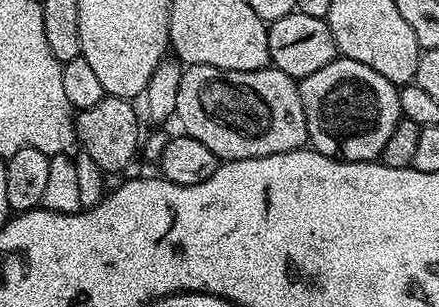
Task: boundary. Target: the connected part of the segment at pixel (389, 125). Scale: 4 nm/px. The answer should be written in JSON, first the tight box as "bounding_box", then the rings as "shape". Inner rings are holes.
{"bounding_box":[299,56,402,162],"shape":[[[338,56],[331,64],[319,68],[319,72],[311,72],[311,76],[300,79],[299,89],[307,116],[308,145],[328,158],[339,158],[343,162],[380,159],[383,144],[387,144],[391,132],[395,132],[395,124],[402,119],[398,87],[391,80],[379,76],[379,72],[367,68],[367,64],[359,64],[359,60]]]}

